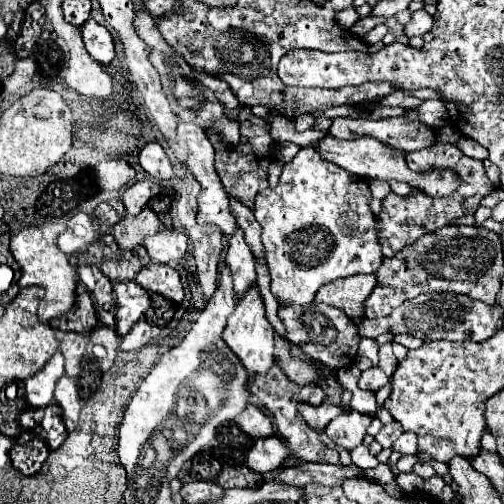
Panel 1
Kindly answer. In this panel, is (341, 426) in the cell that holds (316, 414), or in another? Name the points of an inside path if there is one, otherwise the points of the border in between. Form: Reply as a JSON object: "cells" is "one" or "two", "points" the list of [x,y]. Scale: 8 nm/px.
{"cells":"two","points":[[336,447],[335,442],[333,442],[333,439],[325,430],[331,424],[332,419],[351,410]]}

